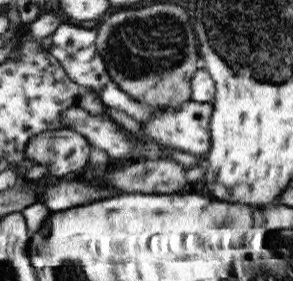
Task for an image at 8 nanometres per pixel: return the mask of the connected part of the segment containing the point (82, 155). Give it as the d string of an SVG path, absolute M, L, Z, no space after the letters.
M71 128L43 132L29 140L25 155L41 166L49 166L49 180L58 180L89 164L90 141Z

